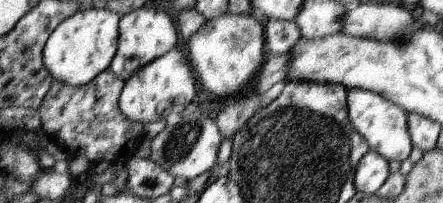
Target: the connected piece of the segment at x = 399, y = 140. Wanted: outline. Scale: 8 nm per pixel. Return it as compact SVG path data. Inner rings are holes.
M351 88L347 94L347 110L354 130L364 137L369 150L383 156L387 161L404 162L410 156L413 144L408 130L407 112L404 112L400 106L396 106L394 102L375 92Z

